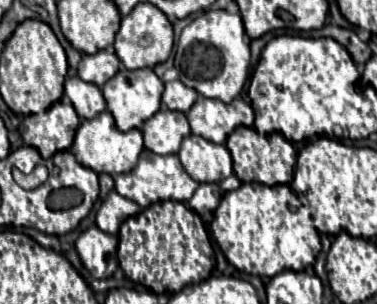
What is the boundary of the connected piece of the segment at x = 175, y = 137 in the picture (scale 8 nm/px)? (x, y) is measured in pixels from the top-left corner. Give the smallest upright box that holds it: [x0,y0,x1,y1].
[144,107,190,155]

